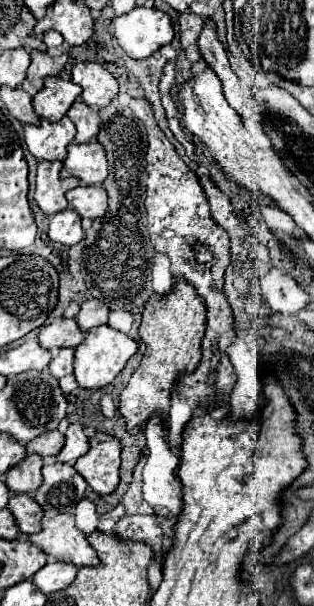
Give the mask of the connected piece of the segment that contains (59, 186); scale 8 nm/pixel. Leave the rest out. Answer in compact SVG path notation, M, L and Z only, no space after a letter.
M40 161L36 175L36 203L46 215L54 215L66 209L66 191L80 185L76 177L62 179L60 177L62 163L60 161Z

